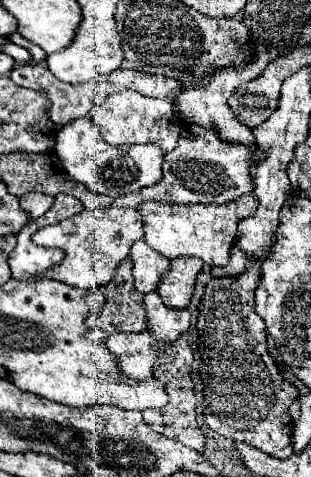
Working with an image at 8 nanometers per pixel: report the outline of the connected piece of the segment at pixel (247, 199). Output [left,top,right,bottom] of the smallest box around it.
[137,194,257,266]

